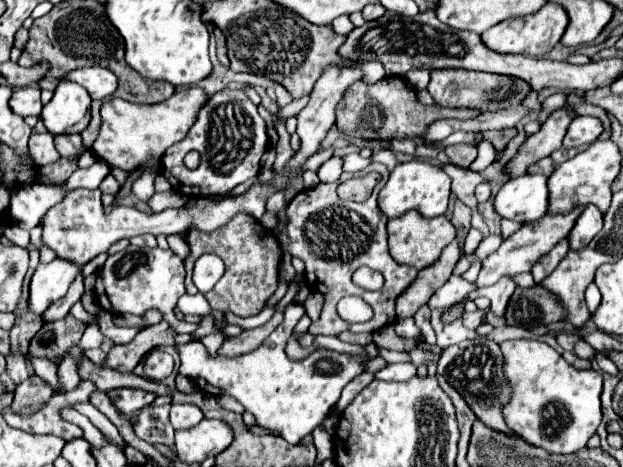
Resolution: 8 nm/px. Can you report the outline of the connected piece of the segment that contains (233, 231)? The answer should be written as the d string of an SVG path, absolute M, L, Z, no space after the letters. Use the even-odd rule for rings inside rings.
M234 215L234 219L230 219L224 227L218 227L212 233L188 229L186 243L190 247L190 253L184 259L185 270L188 273L184 282L187 293L191 295L197 293L197 288L192 281L196 259L204 253L214 253L224 261L226 271L222 279L214 285L214 289L204 295L210 307L220 313L230 311L238 317L258 315L266 307L266 301L272 297L272 293L278 287L278 267L282 259L282 245L272 231L260 227L260 223L248 215Z

